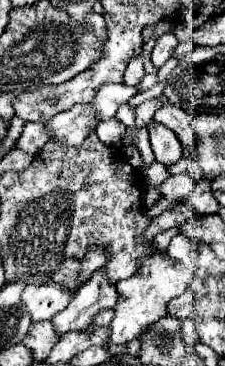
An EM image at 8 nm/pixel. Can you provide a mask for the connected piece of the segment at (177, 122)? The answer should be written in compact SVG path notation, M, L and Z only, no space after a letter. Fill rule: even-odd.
M165 103L155 115L153 115L155 121L167 125L169 129L175 131L175 135L183 141L183 155L193 159L195 155L195 149L197 149L197 135L195 135L195 129L193 129L193 123L191 123L191 115L179 107L173 107L169 103Z

